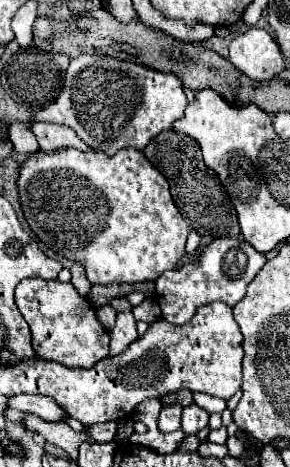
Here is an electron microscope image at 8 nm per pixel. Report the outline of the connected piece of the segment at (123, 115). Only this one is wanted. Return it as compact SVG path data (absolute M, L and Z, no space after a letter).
M80 55L76 59L68 61L68 69L64 71L64 85L60 95L48 103L46 107L38 109L34 113L34 121L48 121L48 123L60 123L76 131L76 135L92 149L106 155L116 155L120 149L134 147L142 151L150 139L160 135L164 129L170 129L176 119L184 113L186 107L186 95L184 85L174 73L162 73L156 69L150 69L140 63L132 61L120 61L106 55Z

